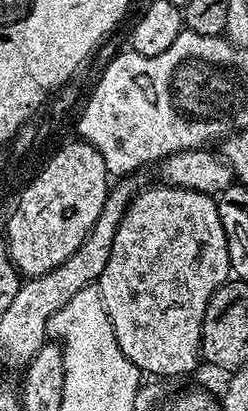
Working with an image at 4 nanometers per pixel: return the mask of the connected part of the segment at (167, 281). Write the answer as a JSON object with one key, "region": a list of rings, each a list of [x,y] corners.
{"region":[[[166,183],[158,184],[152,189],[145,190],[144,193],[143,190],[136,192],[131,206],[125,211],[125,215],[117,227],[117,235],[113,239],[113,247],[109,251],[109,263],[105,263],[105,271],[101,271],[97,284],[101,291],[101,303],[105,303],[105,311],[109,311],[109,323],[113,323],[113,335],[117,335],[117,347],[125,355],[125,359],[129,359],[129,363],[136,365],[140,374],[152,373],[152,378],[162,379],[161,377],[183,377],[201,365],[205,307],[209,307],[209,299],[228,281],[232,276],[232,271],[229,247],[225,239],[225,227],[221,227],[218,200],[209,193],[189,191]]]}

